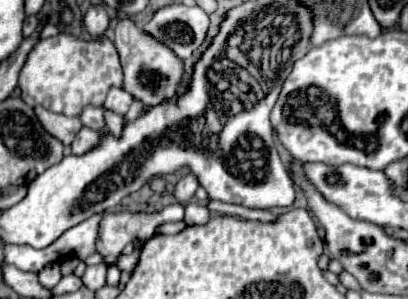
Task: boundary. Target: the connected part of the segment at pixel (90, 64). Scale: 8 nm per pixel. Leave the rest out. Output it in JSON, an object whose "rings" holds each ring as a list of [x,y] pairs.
{"rings":[[[60,33],[50,39],[40,39],[18,77],[18,87],[22,89],[22,99],[30,105],[42,105],[54,113],[80,115],[82,107],[96,105],[102,107],[108,89],[122,85],[122,67],[114,43],[108,37],[82,41],[74,35]]]}

